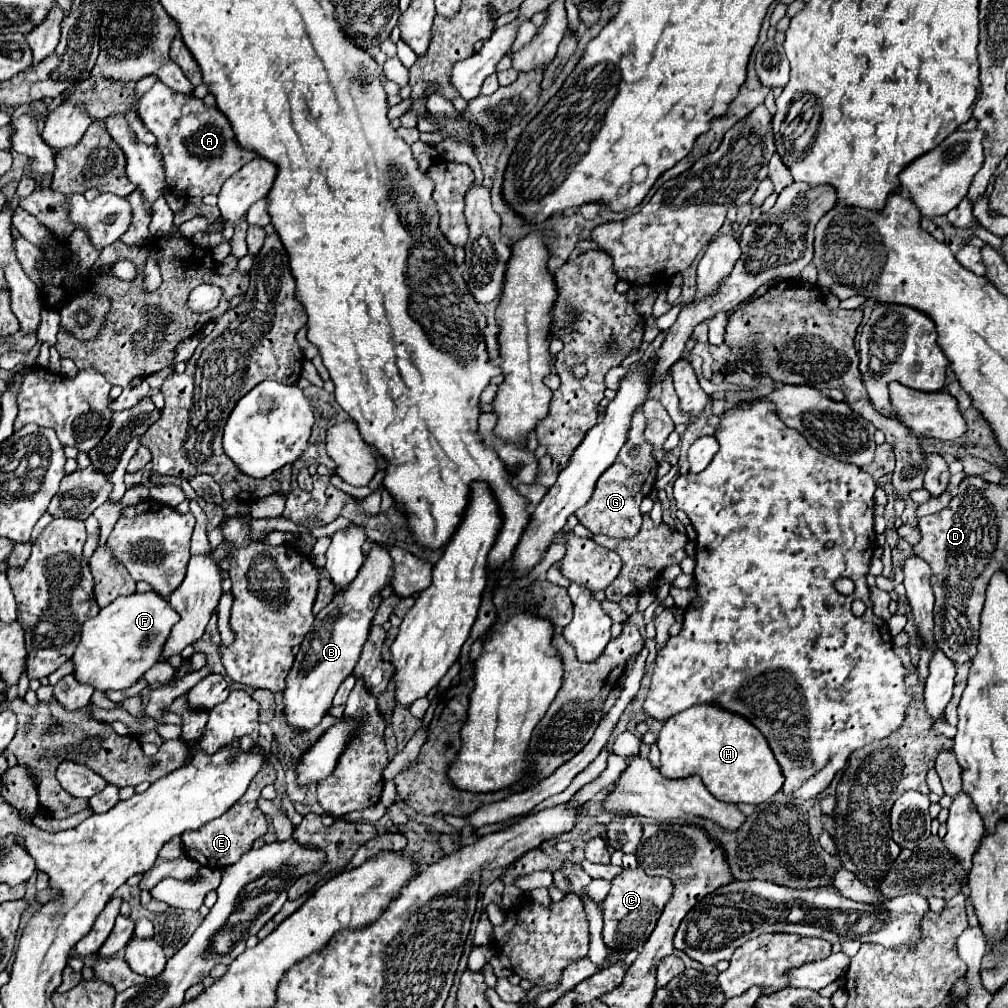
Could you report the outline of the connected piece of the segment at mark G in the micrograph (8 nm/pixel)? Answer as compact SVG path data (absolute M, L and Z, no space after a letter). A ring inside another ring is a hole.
M637 409L631 417L631 433L629 433L625 445L621 447L617 461L599 477L591 501L585 507L575 511L575 517L579 519L579 523L585 525L595 535L603 533L609 537L625 539L625 537L637 535L641 529L643 515L639 511L639 505L653 491L653 487L655 487L653 483L657 479L657 467L659 467L651 455L653 447L651 447L651 443L645 441L643 431L645 431L645 415L641 409ZM633 447L639 447L639 453L635 457L631 457Z

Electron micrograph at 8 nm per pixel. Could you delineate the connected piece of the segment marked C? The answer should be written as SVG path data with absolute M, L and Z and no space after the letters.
M641 867L623 869L611 881L611 889L601 903L605 947L619 949L619 951L633 951L643 947L647 935L653 931L663 911L663 905L671 897L671 891L673 891L673 883L665 877L649 877L641 871Z

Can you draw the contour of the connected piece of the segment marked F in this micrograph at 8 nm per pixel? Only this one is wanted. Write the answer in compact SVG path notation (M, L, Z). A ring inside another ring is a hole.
M133 593L117 597L95 617L81 625L81 641L73 653L73 675L79 683L93 685L97 691L127 689L135 685L147 669L161 659L161 649L179 615L157 593Z

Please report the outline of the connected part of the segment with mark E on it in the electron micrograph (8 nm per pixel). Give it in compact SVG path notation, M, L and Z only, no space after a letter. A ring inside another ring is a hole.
M255 743L251 747L251 753L263 753L265 762L255 779L251 781L251 785L245 791L245 795L241 797L241 801L237 801L237 805L233 805L229 811L225 811L221 817L217 817L217 821L209 821L209 825L203 825L201 829L197 829L193 833L183 833L181 835L185 853L191 859L195 859L197 863L201 863L201 865L209 865L213 869L223 869L223 867L229 867L229 865L237 863L239 857L253 847L253 841L257 837L263 837L267 833L267 829L269 829L269 823L267 823L265 815L261 813L257 801L259 801L261 789L265 785L274 784L276 772L271 761L269 761L269 753L259 743Z

